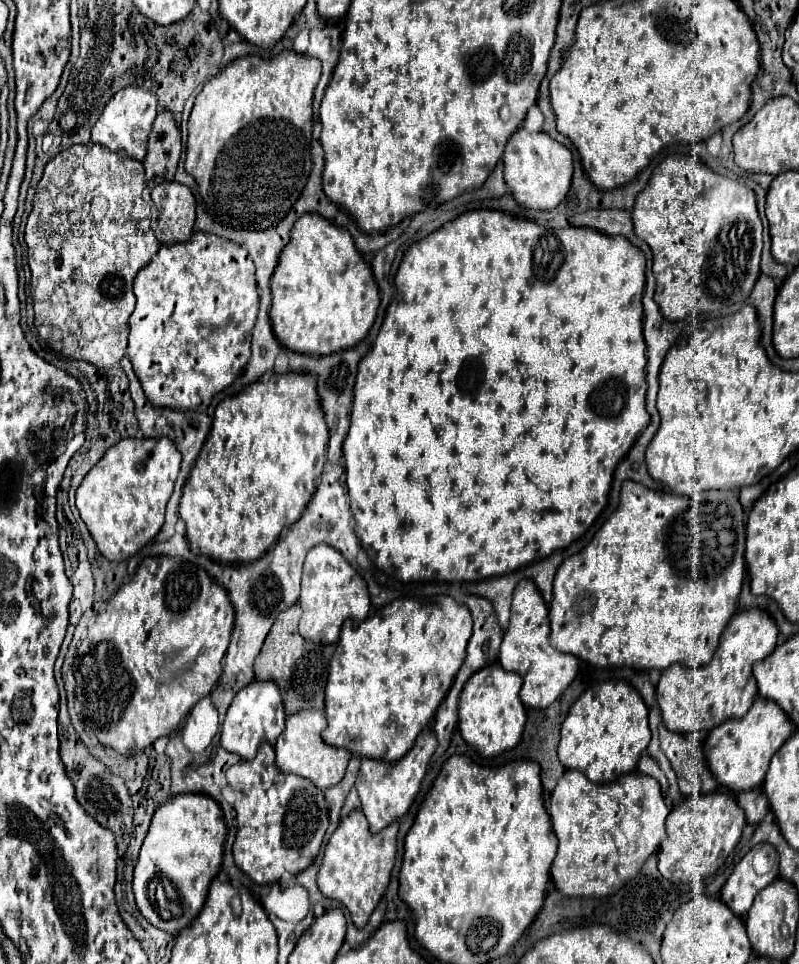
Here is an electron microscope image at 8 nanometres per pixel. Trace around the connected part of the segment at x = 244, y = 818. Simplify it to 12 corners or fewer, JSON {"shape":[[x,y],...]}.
{"shape":[[275,750],[227,772],[235,864],[257,884],[319,854],[327,802]]}

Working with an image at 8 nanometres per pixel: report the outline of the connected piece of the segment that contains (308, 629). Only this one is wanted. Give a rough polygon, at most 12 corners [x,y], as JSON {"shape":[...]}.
{"shape":[[329,544],[305,558],[299,634],[335,644],[367,618],[365,580]]}

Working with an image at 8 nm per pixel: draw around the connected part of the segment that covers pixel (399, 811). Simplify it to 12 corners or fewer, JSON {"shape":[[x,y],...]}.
{"shape":[[423,730],[399,762],[361,760],[371,834],[407,814],[437,748]]}

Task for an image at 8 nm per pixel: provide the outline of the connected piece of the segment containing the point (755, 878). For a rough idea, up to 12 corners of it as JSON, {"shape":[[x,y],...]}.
{"shape":[[763,844],[753,846],[721,888],[733,914],[745,916],[755,894],[779,874],[779,858],[767,872],[753,866]]}

